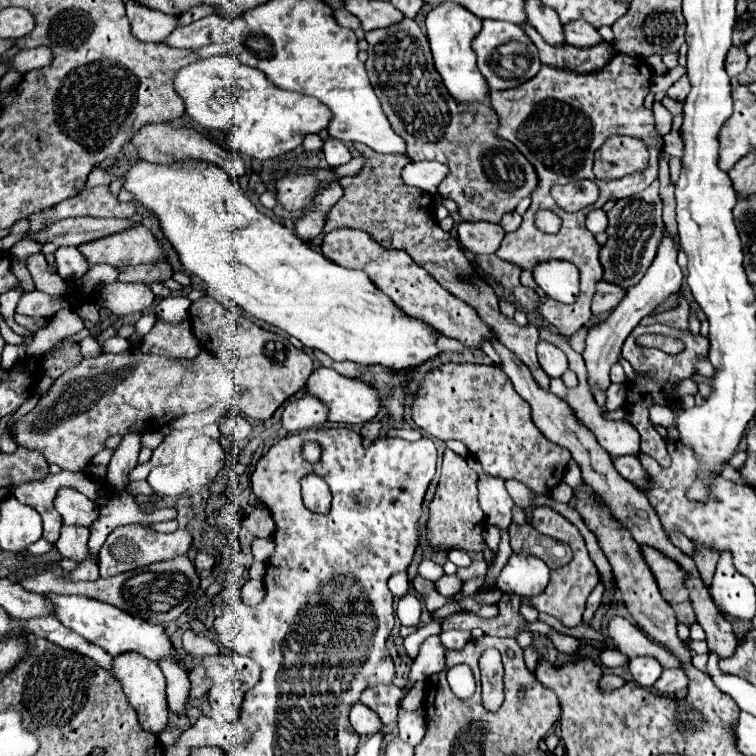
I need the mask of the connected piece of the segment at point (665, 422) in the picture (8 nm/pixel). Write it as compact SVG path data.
M655 406L651 408L651 422L655 426L663 426L663 428L671 428L675 424L675 414L671 408L663 408L663 406Z

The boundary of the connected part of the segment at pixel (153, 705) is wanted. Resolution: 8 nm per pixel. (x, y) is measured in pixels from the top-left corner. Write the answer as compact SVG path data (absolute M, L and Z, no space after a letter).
M127 652L127 656L115 656L113 674L119 678L131 706L137 710L141 728L145 732L159 736L169 722L169 706L167 706L167 694L165 694L167 682L161 668L157 664L151 664L151 660L143 660L143 656L135 656L135 652Z

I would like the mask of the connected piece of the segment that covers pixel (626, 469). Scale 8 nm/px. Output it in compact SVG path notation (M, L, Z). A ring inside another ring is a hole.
M621 456L621 458L613 458L613 464L617 468L617 472L629 480L637 490L647 490L649 488L649 474L643 470L641 462L637 456Z

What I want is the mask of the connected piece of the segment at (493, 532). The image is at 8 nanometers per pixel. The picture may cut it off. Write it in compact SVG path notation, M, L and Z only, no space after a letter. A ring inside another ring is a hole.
M487 524L487 526L485 526L485 530L483 530L483 538L485 538L487 546L489 546L489 548L491 548L491 552L493 552L493 560L489 562L489 568L491 568L491 566L493 566L493 562L495 562L495 556L497 556L497 544L499 544L499 530L497 530L495 526Z

